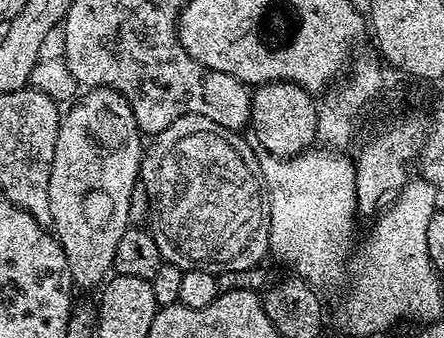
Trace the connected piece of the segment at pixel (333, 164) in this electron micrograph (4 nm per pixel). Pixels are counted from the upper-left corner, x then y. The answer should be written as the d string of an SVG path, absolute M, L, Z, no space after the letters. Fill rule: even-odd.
M311 148L294 158L277 158L274 154L261 153L258 169L264 175L264 190L268 195L270 219L269 253L291 266L297 277L311 284L319 284L325 278L338 278L342 274L342 261L354 234L356 197L354 188L355 163L345 158L345 153L329 148Z

